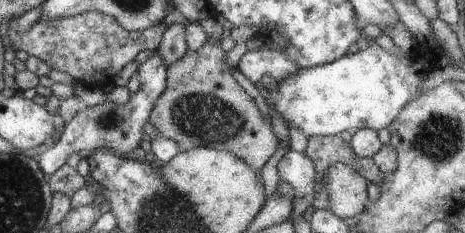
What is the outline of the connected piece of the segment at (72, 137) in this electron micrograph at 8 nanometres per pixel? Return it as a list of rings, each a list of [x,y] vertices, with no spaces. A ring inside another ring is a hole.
[[[155,52],[150,55],[144,64],[138,66],[136,72],[140,76],[140,90],[132,93],[130,99],[124,105],[118,105],[114,102],[104,102],[97,106],[89,106],[80,110],[70,122],[65,124],[64,131],[58,139],[58,142],[44,154],[36,157],[39,168],[44,176],[50,176],[67,165],[66,160],[74,152],[93,152],[100,148],[114,150],[114,153],[128,156],[136,148],[141,146],[142,134],[144,134],[144,124],[149,122],[150,112],[164,92],[167,84],[167,67],[164,60]]]

